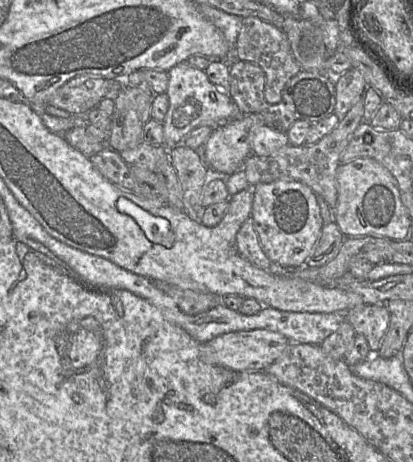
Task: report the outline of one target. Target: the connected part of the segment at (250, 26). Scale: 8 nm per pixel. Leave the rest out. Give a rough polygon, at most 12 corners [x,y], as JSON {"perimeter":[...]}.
{"perimeter":[[258,17],[243,18],[237,59],[264,71],[264,98],[281,101],[302,71],[286,34]]}

